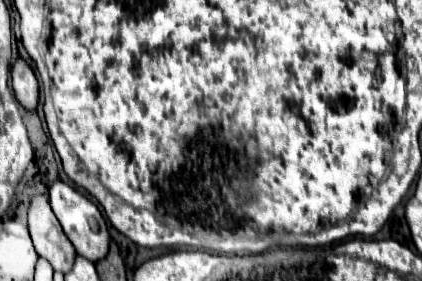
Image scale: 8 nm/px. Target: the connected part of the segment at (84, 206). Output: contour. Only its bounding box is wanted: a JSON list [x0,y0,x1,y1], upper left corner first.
[50,180,110,264]

